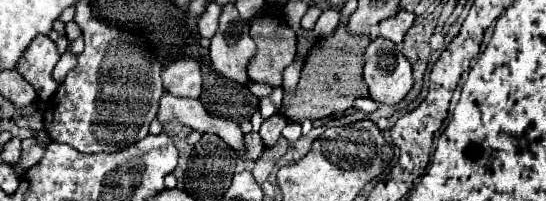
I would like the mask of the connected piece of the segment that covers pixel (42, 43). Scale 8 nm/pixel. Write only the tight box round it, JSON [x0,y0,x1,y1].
[16,36,60,100]

